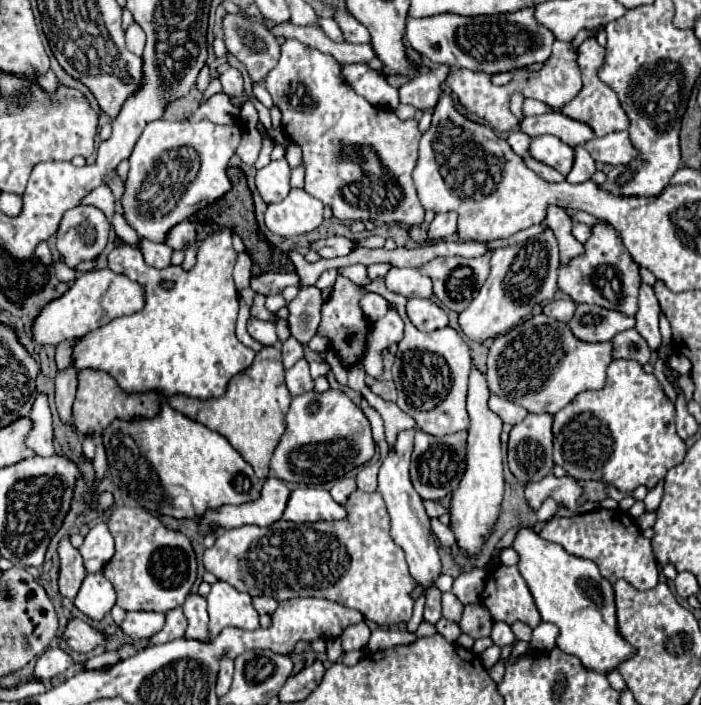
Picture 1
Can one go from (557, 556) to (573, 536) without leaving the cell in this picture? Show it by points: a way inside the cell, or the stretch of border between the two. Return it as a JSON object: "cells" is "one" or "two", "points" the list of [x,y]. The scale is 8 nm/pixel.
{"cells":"two","points":[[540,534],[544,540],[549,540],[563,546],[568,554],[592,560],[598,566],[599,575],[602,575],[613,585]]}

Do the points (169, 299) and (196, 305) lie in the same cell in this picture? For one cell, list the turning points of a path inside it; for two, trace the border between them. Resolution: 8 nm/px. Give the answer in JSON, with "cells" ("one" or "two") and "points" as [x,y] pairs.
{"cells":"one","points":[[170,300]]}

